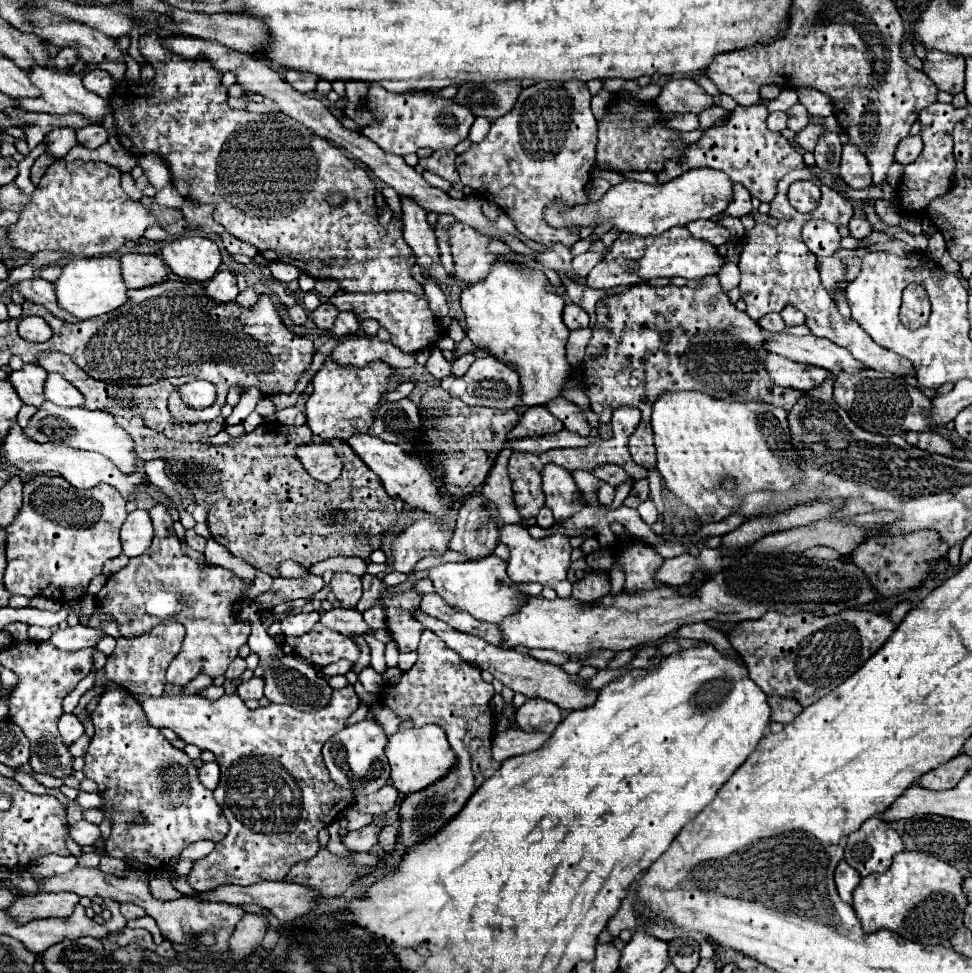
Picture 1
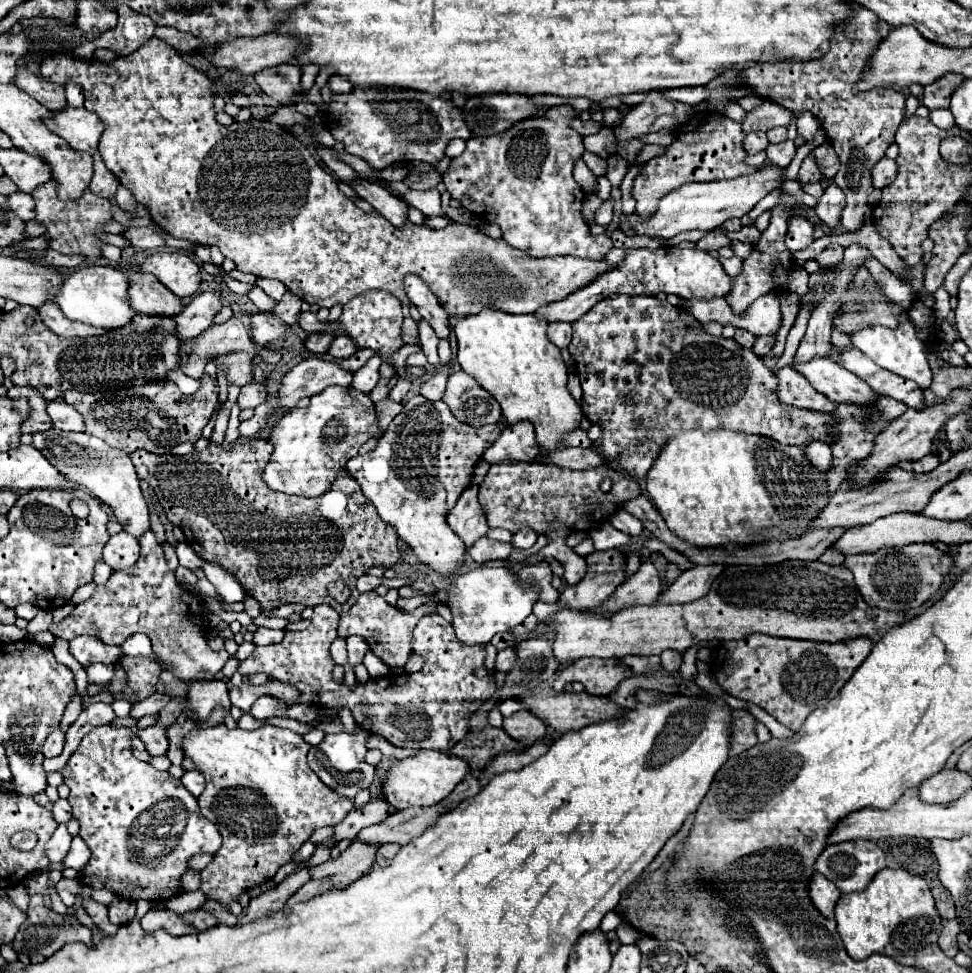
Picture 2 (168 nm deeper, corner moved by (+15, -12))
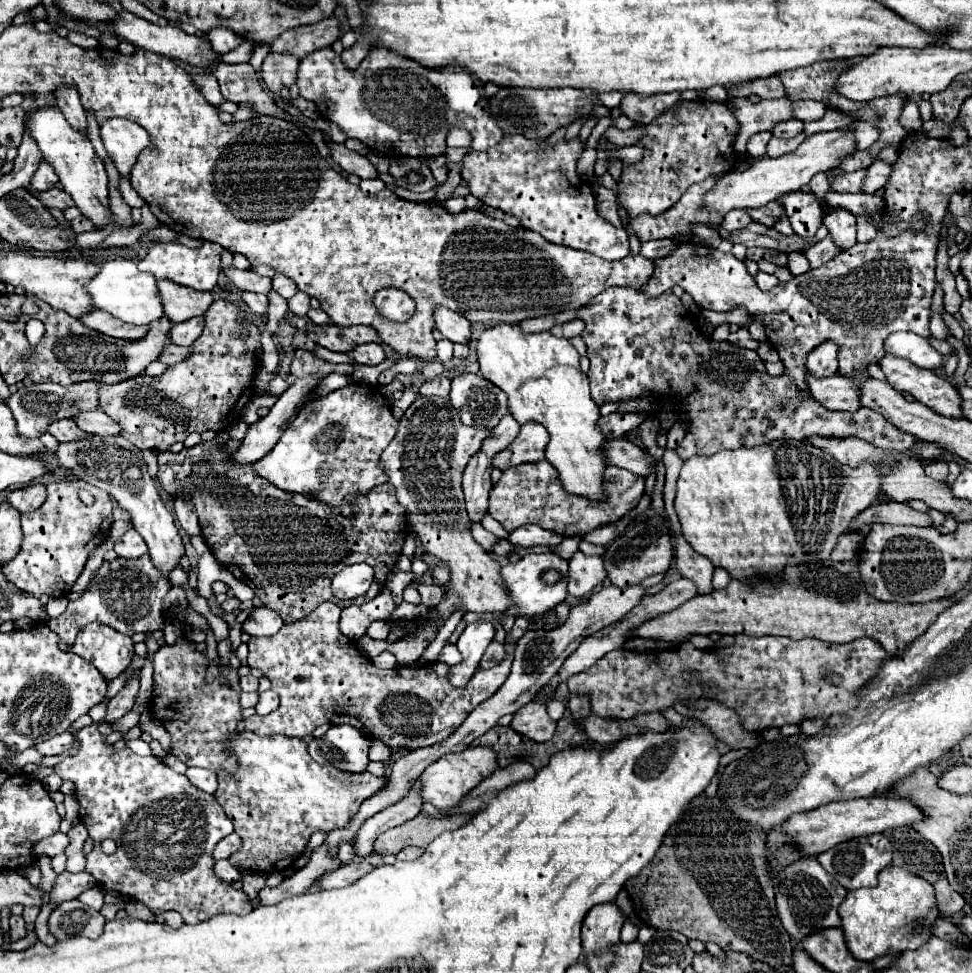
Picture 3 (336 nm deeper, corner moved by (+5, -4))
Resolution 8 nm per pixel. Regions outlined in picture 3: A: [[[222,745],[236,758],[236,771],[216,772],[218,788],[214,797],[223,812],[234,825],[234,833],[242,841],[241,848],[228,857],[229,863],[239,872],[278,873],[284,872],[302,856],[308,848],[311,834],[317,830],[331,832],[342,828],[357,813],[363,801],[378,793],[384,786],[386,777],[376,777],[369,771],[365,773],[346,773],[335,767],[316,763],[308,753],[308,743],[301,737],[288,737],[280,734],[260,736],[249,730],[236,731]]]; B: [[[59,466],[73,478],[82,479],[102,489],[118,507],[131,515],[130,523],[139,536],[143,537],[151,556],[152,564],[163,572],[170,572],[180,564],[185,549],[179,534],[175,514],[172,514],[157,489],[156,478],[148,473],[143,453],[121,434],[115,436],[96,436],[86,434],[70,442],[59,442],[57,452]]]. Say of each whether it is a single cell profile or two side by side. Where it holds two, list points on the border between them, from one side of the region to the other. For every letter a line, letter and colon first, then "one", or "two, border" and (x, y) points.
A: one
B: one

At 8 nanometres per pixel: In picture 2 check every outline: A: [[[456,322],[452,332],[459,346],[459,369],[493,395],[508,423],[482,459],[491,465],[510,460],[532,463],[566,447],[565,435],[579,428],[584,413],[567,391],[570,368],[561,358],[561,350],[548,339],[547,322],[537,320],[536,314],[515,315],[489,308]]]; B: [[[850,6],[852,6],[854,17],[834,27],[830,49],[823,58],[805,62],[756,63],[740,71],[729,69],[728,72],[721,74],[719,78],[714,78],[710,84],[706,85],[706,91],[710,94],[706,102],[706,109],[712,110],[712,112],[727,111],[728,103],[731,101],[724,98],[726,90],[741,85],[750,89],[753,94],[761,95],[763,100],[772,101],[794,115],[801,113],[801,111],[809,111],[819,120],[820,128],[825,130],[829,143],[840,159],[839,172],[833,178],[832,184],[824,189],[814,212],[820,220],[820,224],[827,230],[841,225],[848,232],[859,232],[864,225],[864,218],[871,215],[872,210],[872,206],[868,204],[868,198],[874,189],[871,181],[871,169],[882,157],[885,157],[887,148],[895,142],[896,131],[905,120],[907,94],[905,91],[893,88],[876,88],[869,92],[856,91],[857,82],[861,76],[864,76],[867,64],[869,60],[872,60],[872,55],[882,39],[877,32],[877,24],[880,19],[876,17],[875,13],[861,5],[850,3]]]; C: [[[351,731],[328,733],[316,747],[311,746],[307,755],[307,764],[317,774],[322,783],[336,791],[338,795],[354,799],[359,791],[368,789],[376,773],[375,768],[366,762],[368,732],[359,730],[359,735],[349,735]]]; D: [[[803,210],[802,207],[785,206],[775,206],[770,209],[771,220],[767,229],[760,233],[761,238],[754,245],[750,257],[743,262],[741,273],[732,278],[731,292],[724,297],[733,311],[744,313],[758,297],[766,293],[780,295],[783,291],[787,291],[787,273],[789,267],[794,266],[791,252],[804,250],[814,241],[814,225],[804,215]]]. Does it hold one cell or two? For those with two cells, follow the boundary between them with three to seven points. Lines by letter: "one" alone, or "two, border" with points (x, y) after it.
A: two, border (508, 425), (519, 420), (527, 420), (534, 429), (540, 456)
B: two, border (832, 184), (841, 191), (845, 198), (845, 205), (840, 218), (841, 224)
C: one
D: two, border (803, 214), (793, 214), (787, 221), (783, 242), (790, 252)

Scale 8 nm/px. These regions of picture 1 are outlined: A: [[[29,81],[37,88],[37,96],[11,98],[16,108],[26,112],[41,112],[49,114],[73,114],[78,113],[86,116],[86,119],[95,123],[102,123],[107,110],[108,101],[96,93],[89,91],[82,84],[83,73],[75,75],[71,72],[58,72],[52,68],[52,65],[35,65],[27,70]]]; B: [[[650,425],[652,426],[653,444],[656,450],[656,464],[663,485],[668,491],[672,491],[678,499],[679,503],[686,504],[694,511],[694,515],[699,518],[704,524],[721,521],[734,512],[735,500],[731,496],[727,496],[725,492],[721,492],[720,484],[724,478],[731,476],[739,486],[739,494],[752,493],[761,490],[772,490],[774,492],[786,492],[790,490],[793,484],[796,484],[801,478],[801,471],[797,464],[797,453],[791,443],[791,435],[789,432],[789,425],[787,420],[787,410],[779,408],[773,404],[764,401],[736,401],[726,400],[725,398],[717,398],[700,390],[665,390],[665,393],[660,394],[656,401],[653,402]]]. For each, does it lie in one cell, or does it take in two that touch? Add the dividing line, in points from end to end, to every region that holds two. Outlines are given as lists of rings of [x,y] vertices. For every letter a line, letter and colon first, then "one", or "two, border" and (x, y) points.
A: one
B: one

